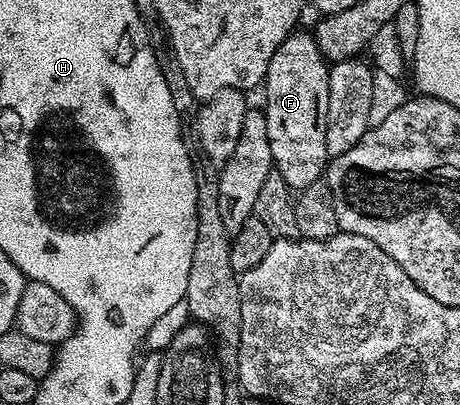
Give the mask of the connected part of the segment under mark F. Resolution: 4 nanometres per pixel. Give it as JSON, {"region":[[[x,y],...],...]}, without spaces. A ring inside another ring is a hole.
{"region":[[[295,30],[290,33],[289,38],[282,43],[276,50],[276,54],[272,54],[272,62],[268,62],[268,70],[266,71],[266,79],[264,81],[264,89],[266,88],[266,105],[264,111],[266,121],[268,122],[268,146],[272,146],[272,158],[276,171],[283,176],[284,182],[291,190],[301,190],[309,186],[312,182],[323,179],[324,173],[328,167],[328,157],[326,154],[326,119],[328,118],[328,78],[330,77],[330,69],[328,61],[322,56],[321,50],[318,49],[317,42],[309,31]]]}

